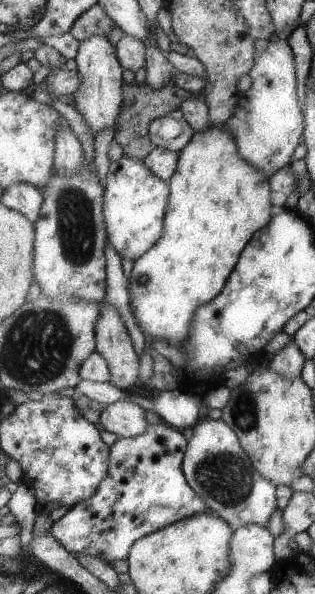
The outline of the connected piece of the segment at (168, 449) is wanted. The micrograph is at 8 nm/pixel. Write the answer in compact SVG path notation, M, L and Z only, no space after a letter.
M165 421L150 425L142 435L118 438L110 446L110 470L98 492L87 501L68 509L63 517L53 522L51 533L58 538L65 552L88 552L112 564L113 560L127 560L131 547L140 538L171 526L174 522L211 510L202 495L190 485L183 471L187 448L187 438L183 437L178 428Z

